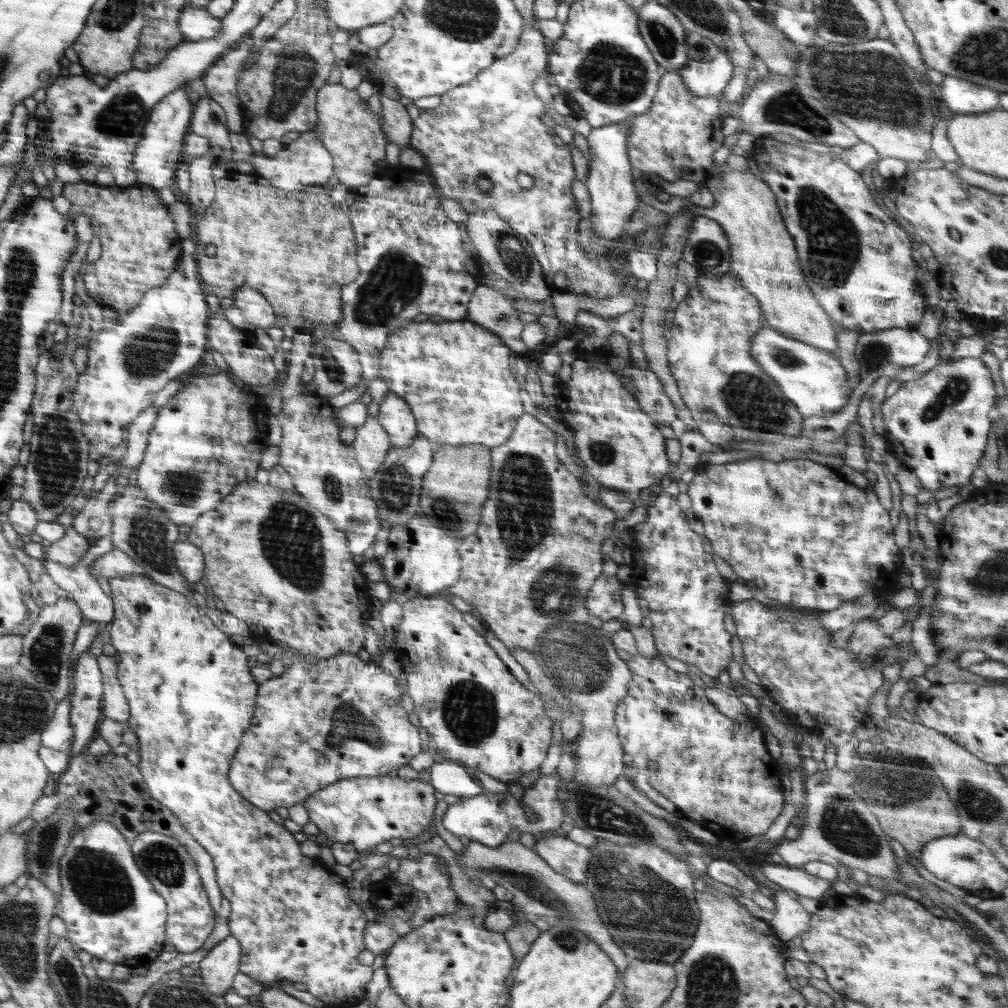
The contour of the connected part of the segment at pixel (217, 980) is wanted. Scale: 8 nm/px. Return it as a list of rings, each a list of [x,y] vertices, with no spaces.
[[[231,935],[214,946],[199,964],[198,976],[210,994],[223,997],[232,987],[236,974],[240,973],[241,944]]]

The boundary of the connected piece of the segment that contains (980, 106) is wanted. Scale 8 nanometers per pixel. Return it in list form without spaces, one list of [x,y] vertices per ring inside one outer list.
[[[944,76],[942,86],[938,86],[948,110],[961,114],[983,113],[999,108],[998,92],[984,86],[966,84],[956,76]]]

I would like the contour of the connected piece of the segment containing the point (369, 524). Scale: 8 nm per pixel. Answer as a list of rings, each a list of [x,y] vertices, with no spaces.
[[[296,334],[292,338],[292,348],[288,351],[288,377],[282,385],[283,434],[278,446],[279,462],[292,477],[295,492],[334,521],[338,530],[346,530],[350,534],[350,554],[360,556],[370,546],[374,546],[372,542],[381,537],[383,527],[378,522],[376,506],[370,500],[369,480],[356,463],[354,449],[344,445],[338,438],[338,422],[334,410],[326,404],[325,397],[310,396],[300,382],[300,376],[305,371],[304,362],[310,358],[310,346],[310,334]]]

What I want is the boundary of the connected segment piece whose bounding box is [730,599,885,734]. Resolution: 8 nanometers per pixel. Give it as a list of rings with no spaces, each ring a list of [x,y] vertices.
[[[747,599],[737,603],[732,603],[730,606],[730,612],[732,618],[734,619],[736,632],[740,642],[742,642],[742,648],[745,658],[745,663],[756,672],[758,678],[760,678],[761,686],[767,692],[767,696],[774,701],[776,704],[782,706],[782,710],[785,711],[786,718],[789,719],[791,724],[797,725],[808,725],[810,730],[819,733],[823,724],[830,724],[842,732],[853,733],[860,724],[862,720],[868,715],[868,705],[869,700],[872,695],[880,688],[880,685],[885,681],[883,674],[871,668],[871,666],[863,666],[859,660],[854,660],[854,655],[847,650],[847,648],[840,649],[839,647],[834,647],[831,640],[831,632],[825,630],[817,618],[803,618],[802,621],[787,621],[785,618],[780,618],[776,615],[774,607],[769,607],[763,605],[757,600]]]

